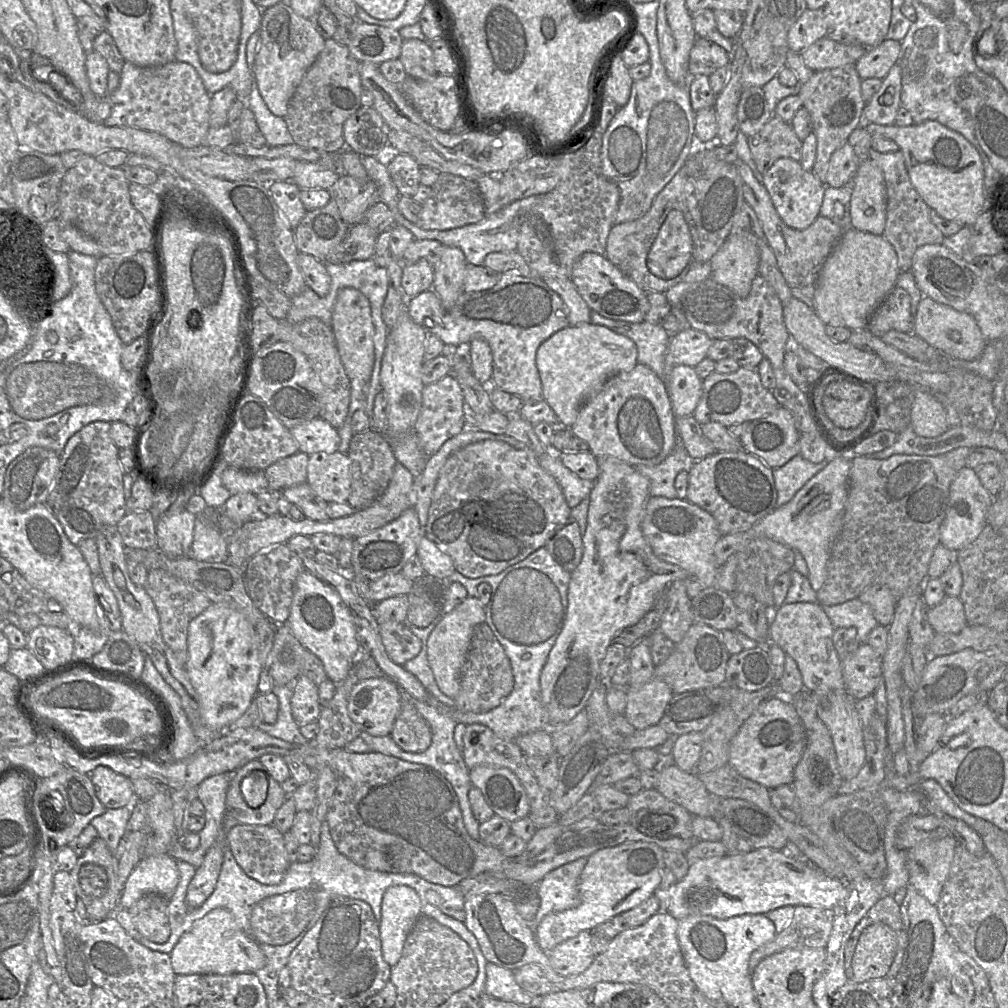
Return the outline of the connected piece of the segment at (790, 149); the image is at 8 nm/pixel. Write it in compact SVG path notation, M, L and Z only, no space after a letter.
M773 116L760 131L748 137L748 146L753 161L763 173L780 158L799 161L802 141L796 136L791 125Z

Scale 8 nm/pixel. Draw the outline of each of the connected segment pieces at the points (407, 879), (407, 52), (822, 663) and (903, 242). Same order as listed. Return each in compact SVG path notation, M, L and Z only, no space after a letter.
M326 820L321 824L320 827L319 846L314 860L306 863L293 861L288 867L283 880L279 884L262 884L250 878L242 869L239 869L233 873L233 858L234 856L229 848L225 849L222 867L213 893L207 899L207 903L203 906L203 908L200 911L198 910L198 912L196 912L193 917L187 916L187 914L185 914L183 922L184 926L192 928L195 922L205 917L208 913L216 909L228 909L234 915L240 928L247 936L249 936L257 943L265 956L264 967L257 970L254 974L259 978L261 984L263 985L267 995L267 1000L269 1000L269 991L267 978L265 975L271 971L277 971L282 965L287 965L291 952L300 943L305 934L318 921L326 907L330 895L336 894L339 896L366 902L371 907L375 919L379 923L381 920L382 897L384 892L389 887L404 885L414 889L413 884L422 883L422 881L417 880L422 878L414 874L380 872L369 870L357 865L337 850L331 838L329 826Z
M418 39L403 40L401 60L408 76L415 79L434 79L438 75L432 48L428 41Z
M818 602L782 604L772 612L768 624L768 638L778 645L797 663L805 689L814 692L820 689L844 687L842 663L833 644L834 625Z
M871 147L869 150L869 157L881 168L886 185L886 223L881 236L883 236L893 246L897 254L898 265L901 273L897 277L896 286L903 288L910 295L914 315L919 301L924 296L918 288L914 276L910 271L913 255L915 251L923 245L941 244L945 236L931 222L931 209L913 187L905 165L903 153L900 150L881 153Z

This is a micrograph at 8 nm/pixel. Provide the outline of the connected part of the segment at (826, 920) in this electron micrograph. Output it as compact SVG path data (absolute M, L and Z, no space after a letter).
M809 906L795 907L791 923L750 957L753 969L763 958L785 949L825 948L833 927L834 910Z

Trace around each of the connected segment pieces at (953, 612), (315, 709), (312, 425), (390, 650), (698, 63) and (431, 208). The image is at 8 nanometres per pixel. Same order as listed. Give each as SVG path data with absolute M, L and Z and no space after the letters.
M946 595L939 604L927 607L926 615L930 625L938 633L958 633L968 624L959 597Z
M299 676L292 686L291 711L299 725L315 722L321 712L318 685L305 676Z
M321 418L291 428L290 432L298 443L300 452L311 455L317 452L331 454L338 451L340 437L337 429Z
M385 622L379 627L384 649L394 663L403 665L420 652L421 642L406 623Z
M699 37L690 51L688 72L691 77L711 75L716 69L729 64L729 54L716 43Z
M439 173L429 197L421 204L416 225L424 230L450 230L478 223L486 217L478 182L449 173Z

